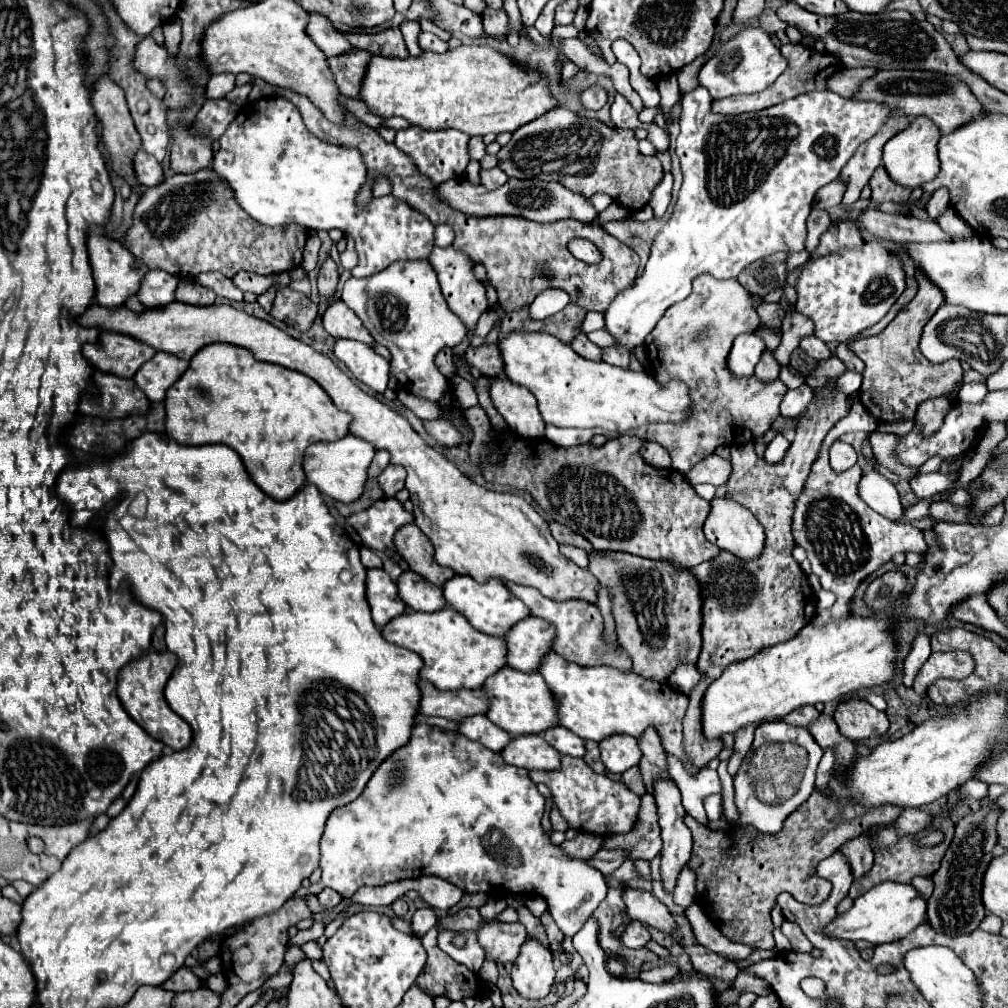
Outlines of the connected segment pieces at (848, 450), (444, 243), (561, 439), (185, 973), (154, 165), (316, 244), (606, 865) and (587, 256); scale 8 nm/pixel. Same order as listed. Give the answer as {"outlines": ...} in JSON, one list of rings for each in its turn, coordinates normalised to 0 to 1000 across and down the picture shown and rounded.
{"outlines":[[[[829,438],[823,443],[823,459],[831,463],[831,467],[839,467],[849,459],[849,447],[835,438]]],[[[435,223],[433,225],[433,243],[435,245],[446,245],[450,239],[450,229],[446,223]]],[[[542,422],[542,436],[552,439],[552,441],[575,441],[575,439],[583,439],[587,436],[587,428],[585,426],[558,426],[558,424],[550,424],[550,422]]],[[[179,959],[169,971],[165,971],[165,975],[161,975],[161,981],[165,983],[173,983],[173,985],[181,985],[181,983],[192,983],[198,979],[198,971],[188,965],[187,961]]],[[[139,150],[135,154],[135,158],[133,158],[133,170],[135,170],[137,180],[143,186],[155,186],[157,182],[163,180],[163,168],[161,168],[161,164],[151,154],[147,154],[145,150]]],[[[308,231],[306,239],[304,239],[304,245],[302,245],[302,259],[300,259],[300,267],[304,271],[308,271],[313,265],[315,249],[317,249],[317,237],[315,237],[313,231]]],[[[607,842],[607,844],[593,844],[593,848],[589,852],[585,852],[583,856],[591,862],[597,864],[597,868],[605,868],[609,866],[621,852],[625,850],[625,846],[621,842]]],[[[569,237],[565,239],[563,243],[565,251],[575,257],[575,259],[581,259],[581,261],[593,261],[595,259],[595,251],[591,249],[591,245],[585,241],[585,239],[579,239],[579,237]]]]}

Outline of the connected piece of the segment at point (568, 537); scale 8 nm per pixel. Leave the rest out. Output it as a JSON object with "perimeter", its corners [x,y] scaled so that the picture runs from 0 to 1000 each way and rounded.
{"perimeter":[[[546,519],[546,527],[548,527],[550,535],[552,535],[556,541],[571,541],[571,543],[575,543],[575,545],[583,547],[583,549],[587,547],[585,537],[581,537],[577,531],[573,531],[573,529],[565,527],[565,525],[563,525],[563,523],[560,523],[560,521]]]}

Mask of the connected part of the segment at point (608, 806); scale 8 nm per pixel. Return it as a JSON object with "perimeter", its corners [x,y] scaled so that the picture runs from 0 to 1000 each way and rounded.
{"perimeter":[[[560,749],[558,763],[526,765],[526,771],[530,777],[544,779],[544,783],[548,785],[550,797],[554,799],[558,811],[563,814],[567,822],[603,830],[611,826],[623,826],[629,820],[633,801],[635,801],[635,791],[629,789],[625,783],[621,783],[619,777],[607,775],[599,769],[591,769],[585,761],[581,761],[579,753]]]}

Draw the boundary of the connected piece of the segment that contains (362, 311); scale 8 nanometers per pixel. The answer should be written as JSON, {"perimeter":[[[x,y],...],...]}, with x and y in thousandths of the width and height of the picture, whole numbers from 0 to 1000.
{"perimeter":[[[393,259],[373,273],[361,277],[349,275],[341,281],[337,297],[359,316],[367,332],[387,346],[389,370],[401,386],[437,404],[448,400],[448,386],[433,366],[431,354],[437,346],[458,340],[464,324],[444,307],[435,275],[425,259]]]}

